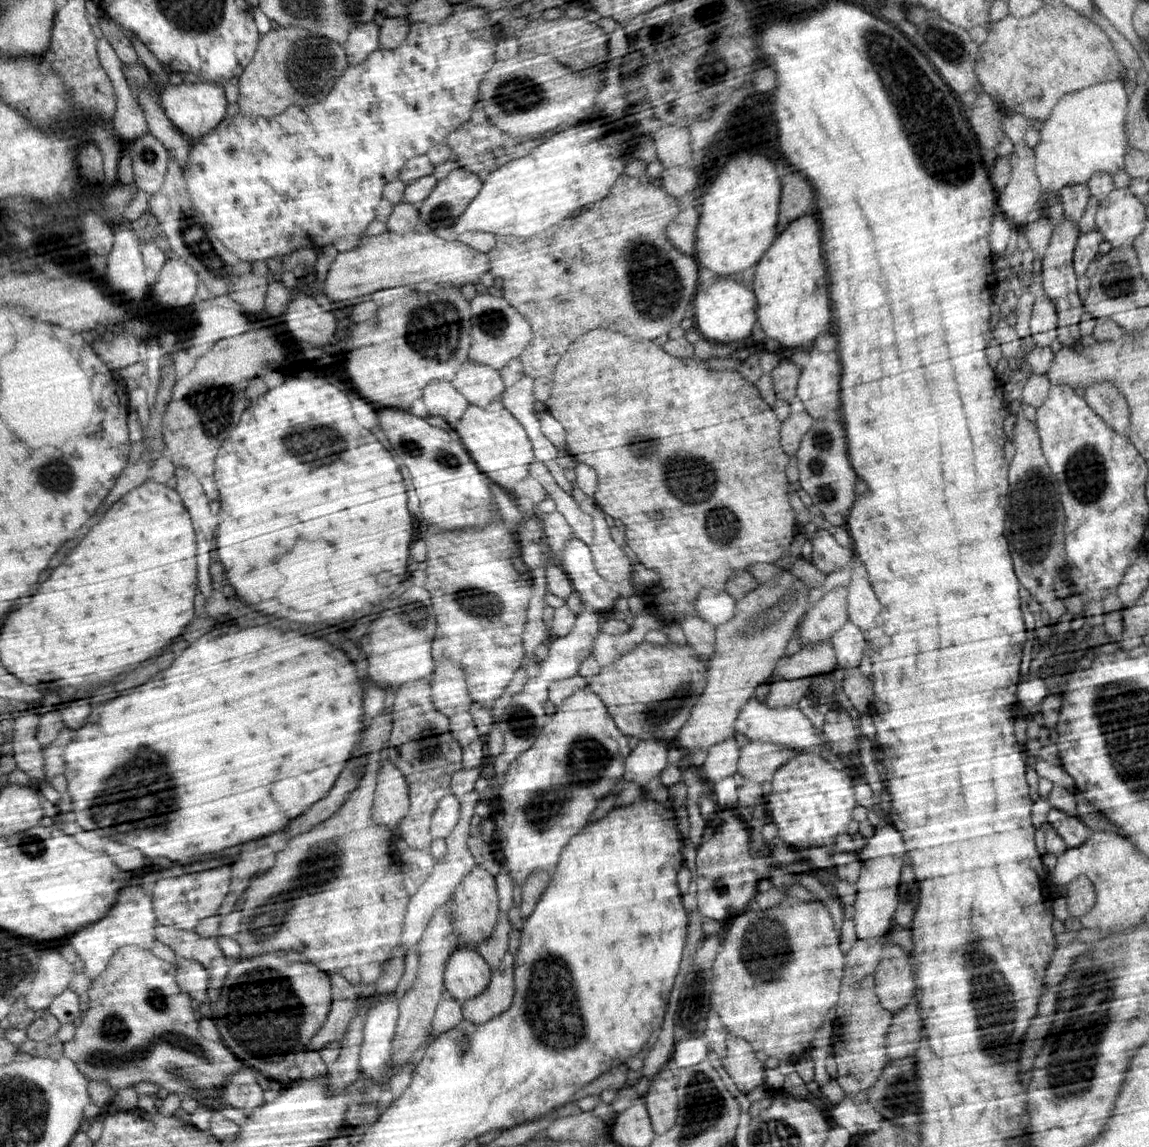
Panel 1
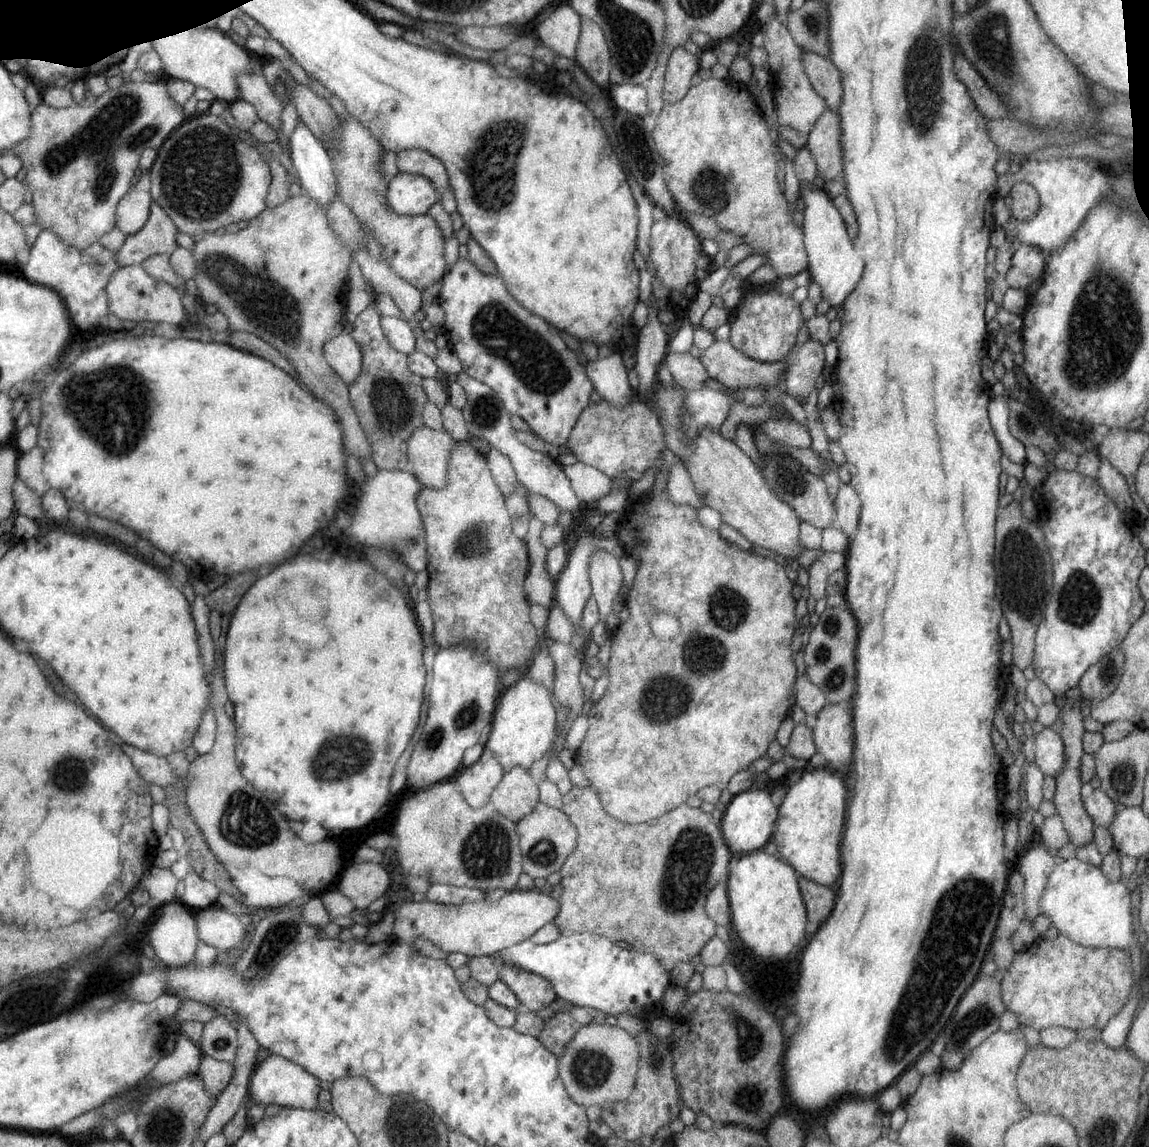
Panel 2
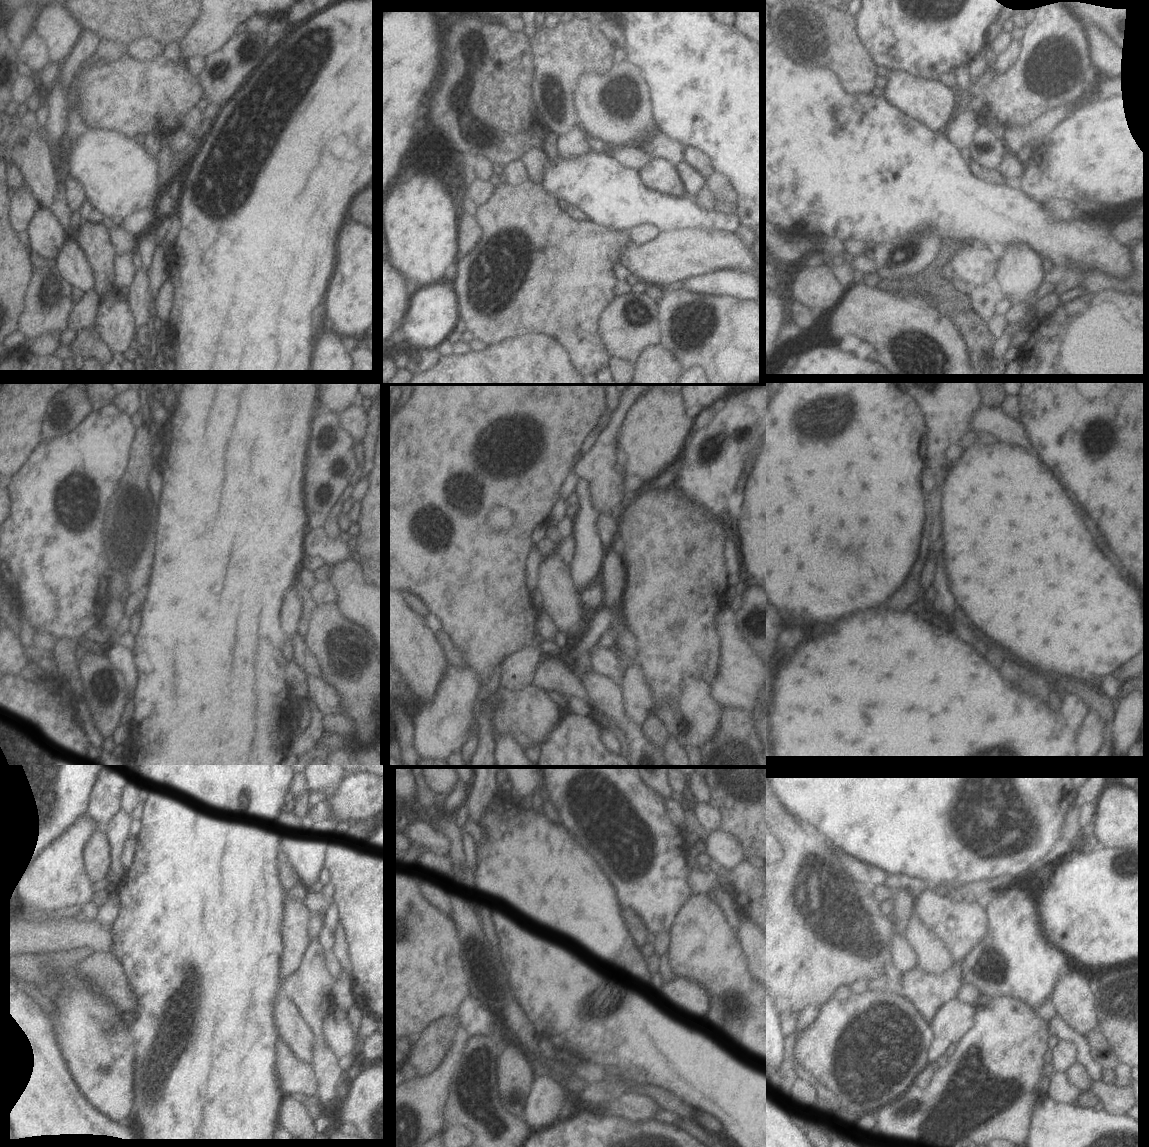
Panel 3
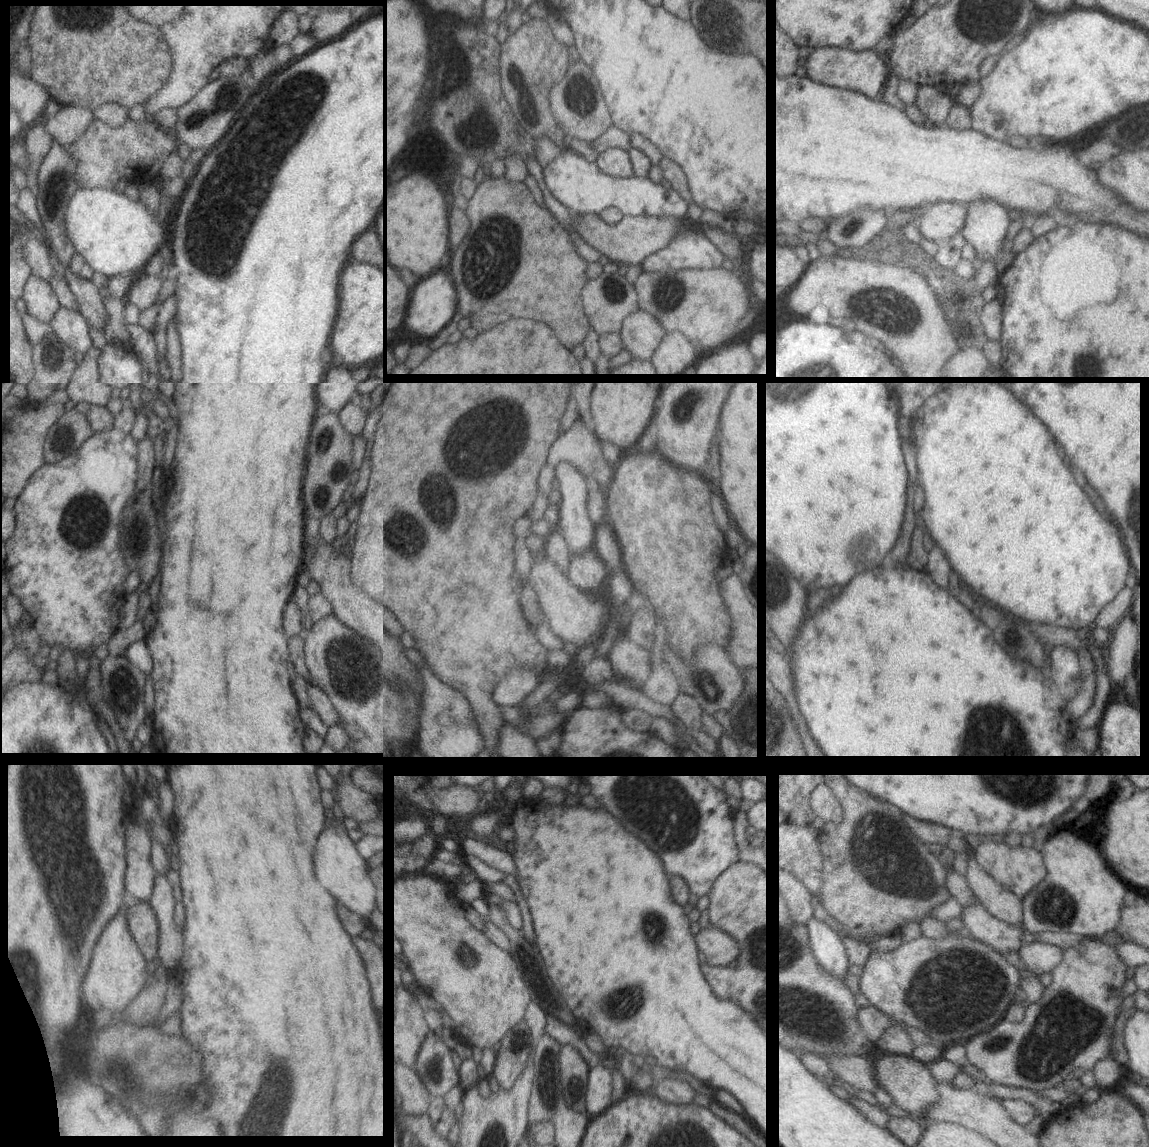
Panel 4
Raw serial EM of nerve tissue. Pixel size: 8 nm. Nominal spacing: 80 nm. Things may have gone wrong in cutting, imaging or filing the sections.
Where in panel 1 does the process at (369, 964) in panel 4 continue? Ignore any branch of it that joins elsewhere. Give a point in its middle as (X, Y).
(893, 977)

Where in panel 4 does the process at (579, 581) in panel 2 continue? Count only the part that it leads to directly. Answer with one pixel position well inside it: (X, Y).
(574, 517)

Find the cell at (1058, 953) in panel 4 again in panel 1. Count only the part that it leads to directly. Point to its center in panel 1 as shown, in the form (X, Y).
(193, 978)

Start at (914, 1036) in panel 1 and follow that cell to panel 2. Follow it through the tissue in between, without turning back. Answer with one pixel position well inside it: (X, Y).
(824, 78)

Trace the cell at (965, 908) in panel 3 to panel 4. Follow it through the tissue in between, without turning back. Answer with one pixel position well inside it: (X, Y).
(1019, 869)

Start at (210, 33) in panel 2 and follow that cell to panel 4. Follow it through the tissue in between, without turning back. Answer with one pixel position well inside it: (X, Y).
(985, 1116)

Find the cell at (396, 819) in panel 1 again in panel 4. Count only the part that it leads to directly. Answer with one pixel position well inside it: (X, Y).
(823, 802)

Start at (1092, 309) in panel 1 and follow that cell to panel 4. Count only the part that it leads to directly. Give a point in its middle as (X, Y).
(54, 360)

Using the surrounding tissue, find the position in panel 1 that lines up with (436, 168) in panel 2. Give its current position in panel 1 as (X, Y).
(496, 1002)

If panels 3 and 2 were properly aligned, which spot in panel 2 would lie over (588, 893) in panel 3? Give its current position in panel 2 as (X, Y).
(527, 282)

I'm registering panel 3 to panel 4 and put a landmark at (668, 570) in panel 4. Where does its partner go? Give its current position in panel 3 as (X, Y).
(664, 594)

